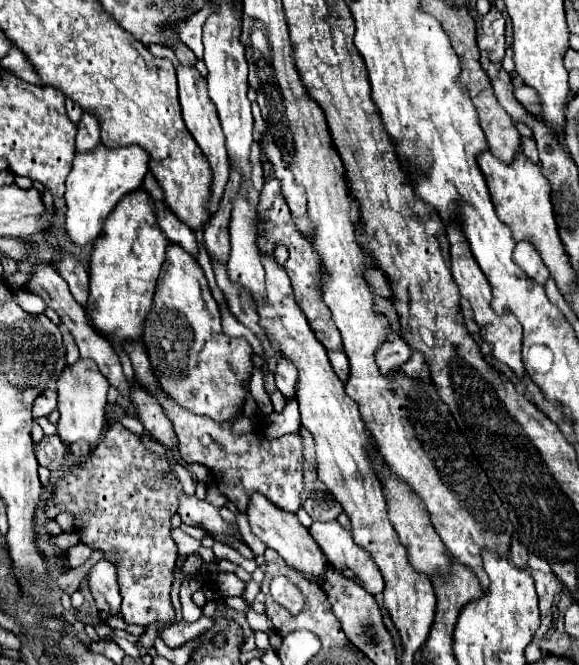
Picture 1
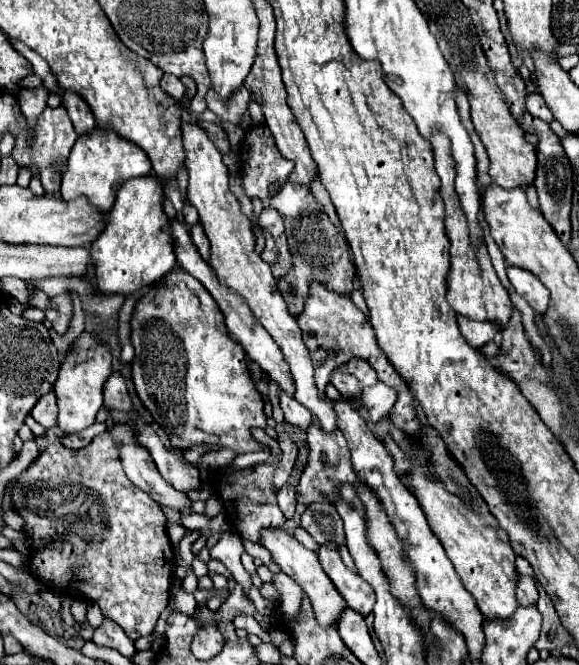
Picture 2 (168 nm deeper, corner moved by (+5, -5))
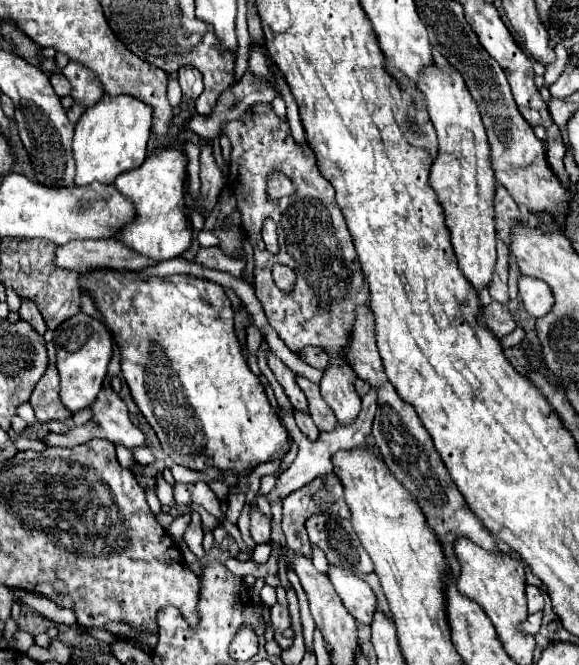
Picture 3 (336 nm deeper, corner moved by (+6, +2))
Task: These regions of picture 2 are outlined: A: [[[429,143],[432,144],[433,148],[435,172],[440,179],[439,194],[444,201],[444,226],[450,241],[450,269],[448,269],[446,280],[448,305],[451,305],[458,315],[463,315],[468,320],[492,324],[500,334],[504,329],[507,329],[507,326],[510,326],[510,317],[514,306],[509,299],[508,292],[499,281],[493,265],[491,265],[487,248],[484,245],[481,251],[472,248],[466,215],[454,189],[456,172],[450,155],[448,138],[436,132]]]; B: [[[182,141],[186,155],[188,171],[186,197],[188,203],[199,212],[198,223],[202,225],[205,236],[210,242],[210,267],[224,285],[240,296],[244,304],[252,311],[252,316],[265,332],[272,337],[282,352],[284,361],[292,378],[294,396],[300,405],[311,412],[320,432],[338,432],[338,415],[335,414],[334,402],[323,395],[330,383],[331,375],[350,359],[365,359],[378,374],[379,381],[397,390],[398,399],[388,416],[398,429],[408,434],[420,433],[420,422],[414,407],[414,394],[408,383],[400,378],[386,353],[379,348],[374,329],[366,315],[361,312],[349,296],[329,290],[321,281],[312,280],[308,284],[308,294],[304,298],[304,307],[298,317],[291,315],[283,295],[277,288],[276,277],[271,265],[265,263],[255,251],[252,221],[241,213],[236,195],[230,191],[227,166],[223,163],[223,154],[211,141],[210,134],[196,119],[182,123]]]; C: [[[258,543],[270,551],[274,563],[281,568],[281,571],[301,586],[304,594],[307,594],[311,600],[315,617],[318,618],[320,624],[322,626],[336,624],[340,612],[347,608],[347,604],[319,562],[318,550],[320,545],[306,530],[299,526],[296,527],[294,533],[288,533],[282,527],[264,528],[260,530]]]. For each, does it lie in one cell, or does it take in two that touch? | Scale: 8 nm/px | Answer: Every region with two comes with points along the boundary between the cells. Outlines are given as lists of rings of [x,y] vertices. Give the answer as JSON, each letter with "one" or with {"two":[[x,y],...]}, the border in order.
{"A":"one","B":{"two":[[296,317],[301,338],[308,350],[314,368],[315,384],[322,395]]},"C":{"two":[[294,533],[293,535],[304,546],[317,553]]}}

